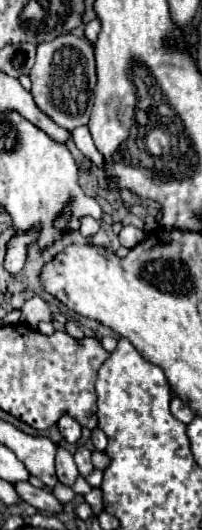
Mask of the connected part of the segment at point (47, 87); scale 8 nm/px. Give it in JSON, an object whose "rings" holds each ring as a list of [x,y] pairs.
{"rings":[[[67,33],[49,43],[37,45],[37,57],[29,79],[35,105],[57,125],[73,131],[75,127],[89,123],[95,89],[95,59],[93,49],[85,39]]]}

